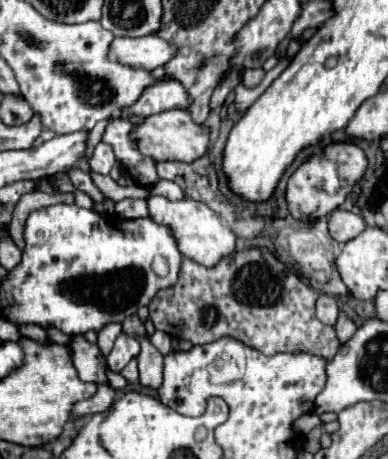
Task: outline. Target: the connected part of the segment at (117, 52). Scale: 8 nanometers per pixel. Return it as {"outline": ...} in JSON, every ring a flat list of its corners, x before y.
{"outline":[[158,35,148,37,116,37,110,47,110,57,132,67,140,69,156,69,166,65,172,57,176,57,178,47,164,41]]}

